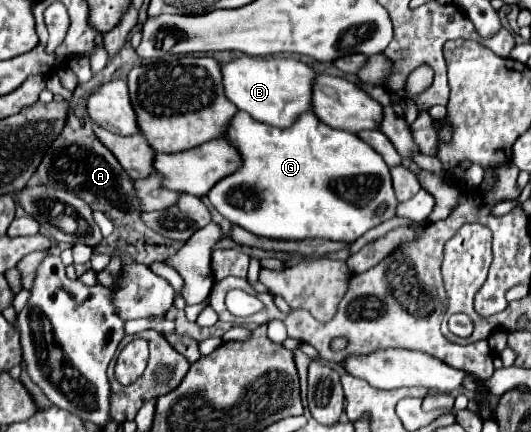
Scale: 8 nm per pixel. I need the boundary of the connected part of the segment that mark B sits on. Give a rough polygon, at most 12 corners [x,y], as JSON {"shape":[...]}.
{"shape":[[293,57],[221,65],[227,99],[289,127],[311,111],[317,73]]}

